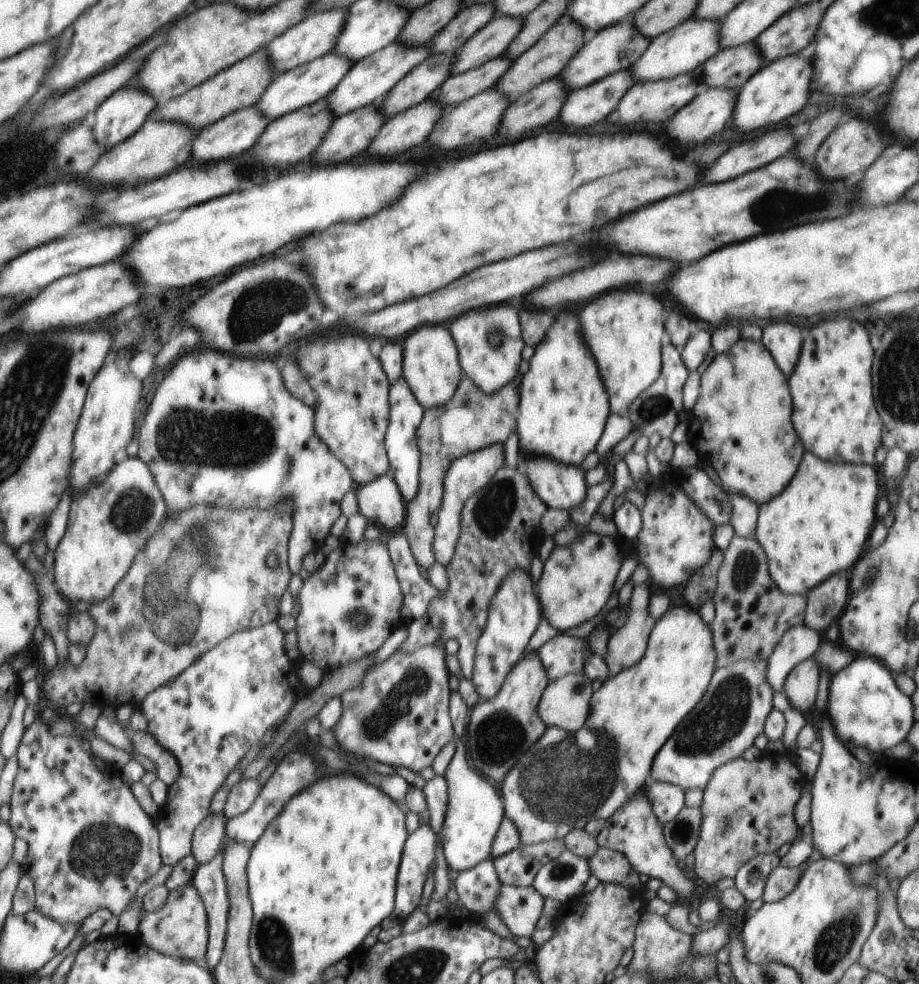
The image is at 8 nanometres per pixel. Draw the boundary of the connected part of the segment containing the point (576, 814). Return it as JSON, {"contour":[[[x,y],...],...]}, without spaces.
{"contour":[[[688,606],[671,607],[658,619],[642,660],[609,677],[593,692],[585,726],[575,733],[556,727],[547,728],[545,734],[506,774],[501,796],[504,814],[516,826],[520,844],[564,841],[570,831],[585,828],[590,819],[608,822],[608,818],[612,818],[612,814],[650,779],[656,754],[706,694],[715,672],[716,658],[711,628],[701,620],[698,610]]]}

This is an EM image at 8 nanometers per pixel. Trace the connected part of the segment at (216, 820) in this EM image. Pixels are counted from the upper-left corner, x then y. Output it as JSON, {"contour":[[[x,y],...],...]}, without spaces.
{"contour":[[[212,814],[204,826],[199,826],[194,835],[194,848],[191,854],[198,865],[208,864],[222,847],[224,840],[226,819],[223,814]]]}

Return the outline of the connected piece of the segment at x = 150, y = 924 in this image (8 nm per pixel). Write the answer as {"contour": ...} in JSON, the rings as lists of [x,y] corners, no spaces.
{"contour":[[[190,882],[172,890],[168,894],[167,902],[155,912],[146,912],[142,909],[140,924],[137,933],[143,936],[144,942],[156,951],[171,955],[173,958],[188,959],[202,962],[206,958],[210,918],[208,918],[206,904],[202,904],[202,896],[198,888]]]}

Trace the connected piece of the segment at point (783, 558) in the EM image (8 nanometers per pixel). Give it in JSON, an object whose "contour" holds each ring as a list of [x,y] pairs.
{"contour":[[[806,452],[790,488],[772,498],[772,502],[759,506],[754,538],[766,554],[772,581],[786,594],[806,596],[828,576],[850,568],[866,546],[872,524],[876,520],[874,510],[877,504],[878,474],[872,466],[820,462],[814,454]]]}

